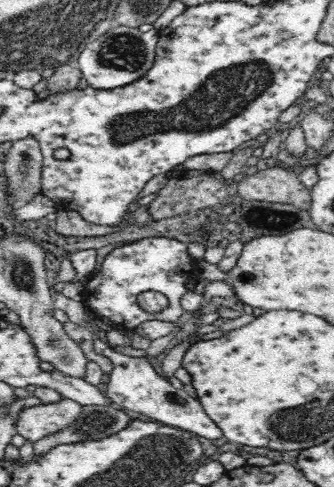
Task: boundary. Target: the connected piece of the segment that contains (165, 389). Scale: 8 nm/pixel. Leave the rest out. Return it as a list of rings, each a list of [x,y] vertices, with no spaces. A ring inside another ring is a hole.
[[[95,339],[93,353],[106,356],[113,362],[114,368],[109,376],[107,395],[117,407],[125,410],[133,410],[137,414],[143,414],[150,420],[160,422],[162,425],[173,426],[195,437],[203,437],[214,443],[224,442],[224,433],[219,425],[205,412],[203,405],[198,399],[190,396],[183,389],[172,386],[165,377],[156,374],[150,360],[131,357],[112,352],[108,345]]]

